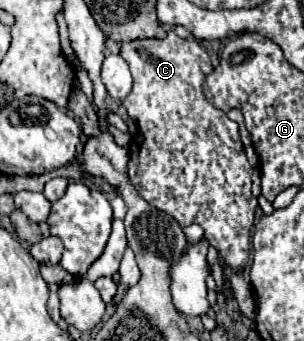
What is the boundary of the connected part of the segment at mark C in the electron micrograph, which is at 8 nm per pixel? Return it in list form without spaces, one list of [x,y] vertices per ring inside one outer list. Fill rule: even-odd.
[[[168,32],[164,40],[146,38],[122,42],[120,56],[130,64],[130,72],[134,76],[134,88],[122,104],[128,116],[138,124],[138,134],[130,142],[130,182],[150,206],[176,218],[180,226],[200,224],[204,228],[204,238],[226,260],[224,282],[228,286],[228,276],[248,264],[252,240],[250,232],[258,200],[252,196],[250,190],[252,166],[248,164],[244,154],[238,124],[232,122],[222,110],[214,108],[202,94],[204,78],[208,72],[212,72],[210,56],[195,38],[178,38],[174,32]]]

